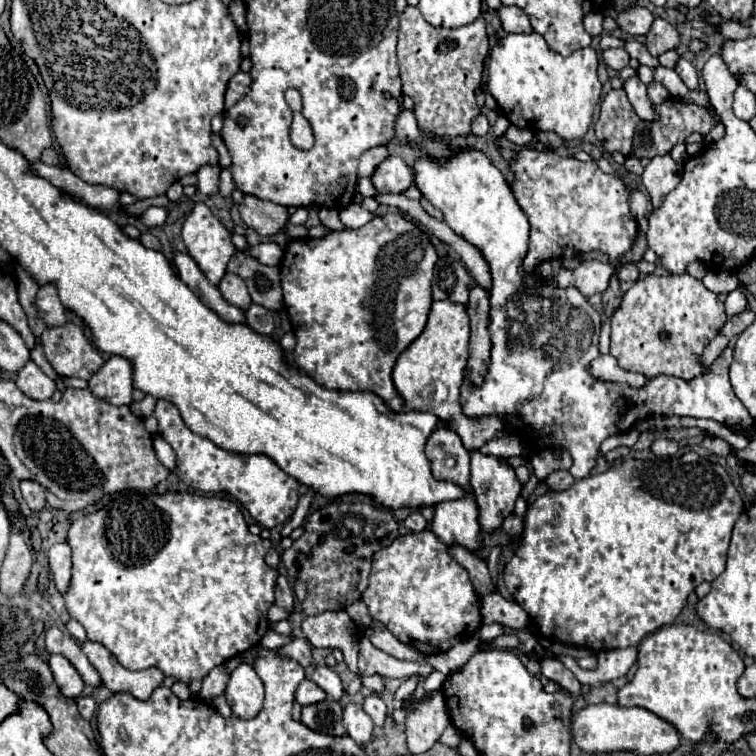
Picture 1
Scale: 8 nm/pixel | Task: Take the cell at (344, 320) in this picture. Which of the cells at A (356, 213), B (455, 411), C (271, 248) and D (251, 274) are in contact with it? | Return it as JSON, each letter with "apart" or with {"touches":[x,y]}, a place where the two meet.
{"A":{"touches":[362,225]},"B":{"touches":[401,353]},"C":{"touches":[281,258]},"D":{"touches":[281,287]}}

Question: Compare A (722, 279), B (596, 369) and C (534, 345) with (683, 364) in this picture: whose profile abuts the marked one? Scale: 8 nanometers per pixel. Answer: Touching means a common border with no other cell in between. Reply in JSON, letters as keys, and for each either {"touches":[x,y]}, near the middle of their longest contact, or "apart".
{"A":{"touches":[707,288]},"B":{"touches":[627,369]},"C":{"touches":[677,376]}}

